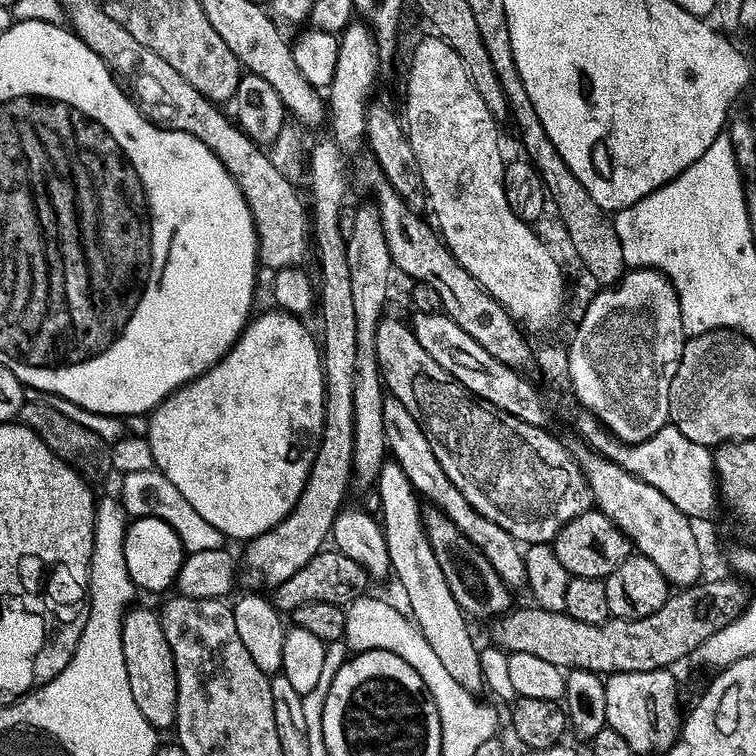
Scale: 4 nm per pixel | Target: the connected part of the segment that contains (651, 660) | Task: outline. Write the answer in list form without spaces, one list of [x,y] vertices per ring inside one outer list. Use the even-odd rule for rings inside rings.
[[[739,578],[731,579],[708,581],[705,579],[683,590],[673,591],[658,610],[648,617],[639,617],[637,620],[609,618],[605,624],[587,624],[570,618],[565,611],[551,612],[535,606],[529,608],[516,606],[491,625],[493,626],[491,643],[509,654],[513,652],[535,654],[537,658],[542,658],[561,670],[581,668],[587,672],[598,672],[605,678],[615,672],[653,672],[659,668],[667,669],[672,666],[668,664],[676,664],[687,656],[689,659],[696,648],[702,646],[706,638],[710,638],[710,634],[718,634],[718,630],[722,630],[744,613],[750,599],[749,585]]]

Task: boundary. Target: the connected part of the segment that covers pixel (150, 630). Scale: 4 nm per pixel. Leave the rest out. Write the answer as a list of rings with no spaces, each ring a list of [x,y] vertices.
[[[129,607],[120,624],[120,649],[122,658],[126,658],[126,678],[130,678],[130,691],[134,693],[134,702],[138,710],[142,710],[142,718],[150,722],[157,730],[171,729],[176,722],[176,675],[174,674],[174,658],[166,638],[162,634],[159,615],[148,608]]]

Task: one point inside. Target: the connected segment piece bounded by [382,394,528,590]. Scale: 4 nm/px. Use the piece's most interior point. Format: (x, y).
(403, 438)

